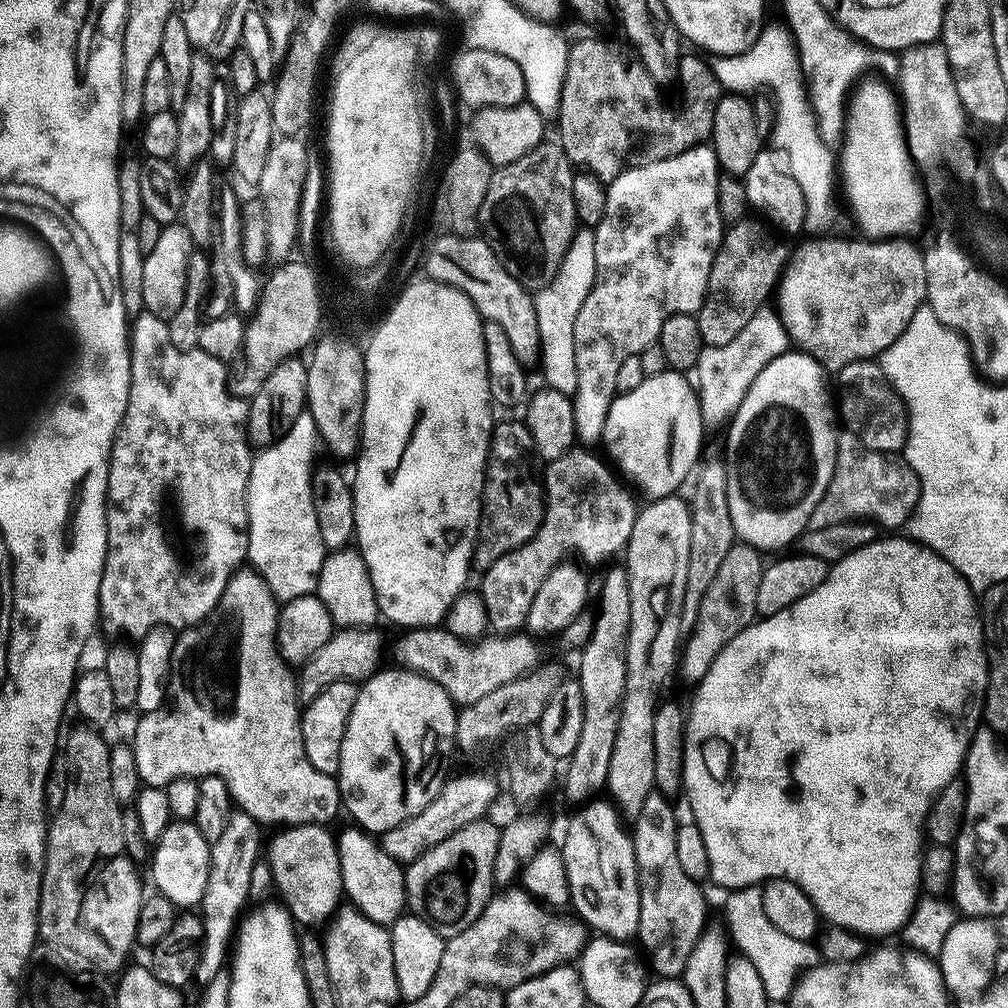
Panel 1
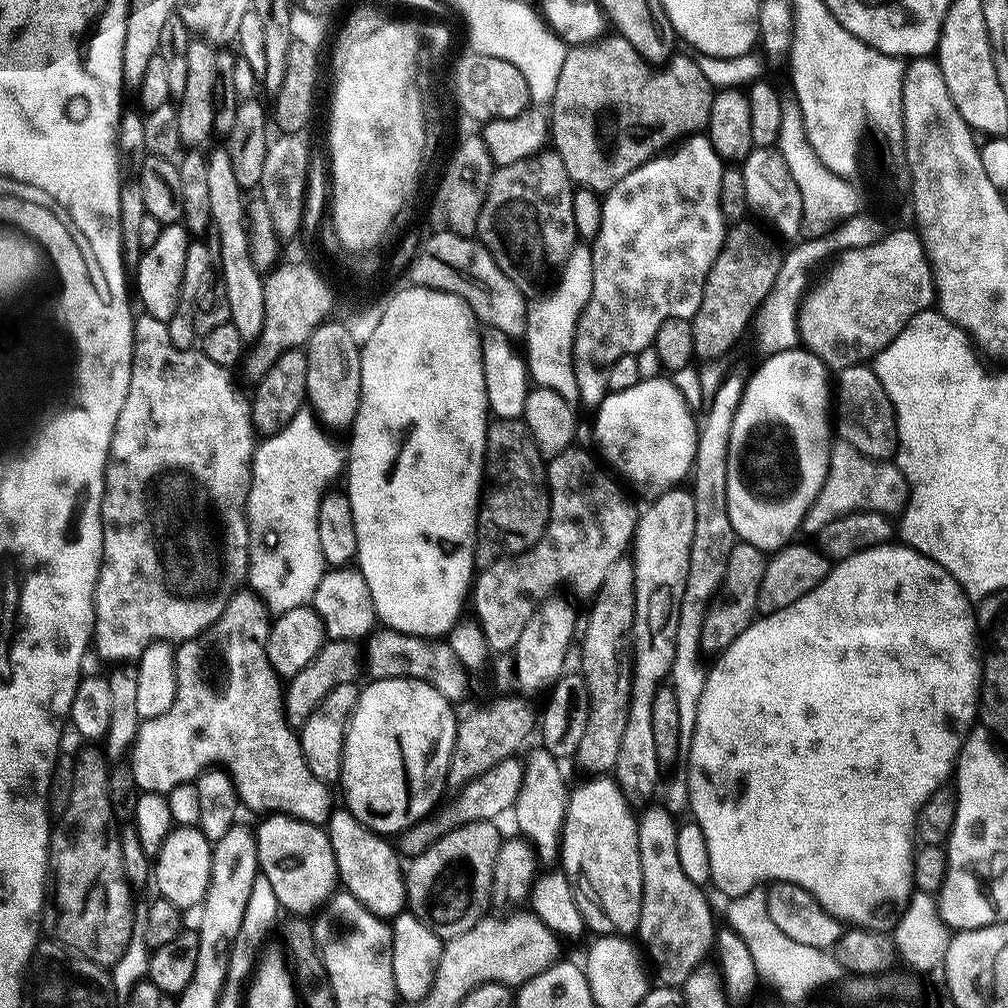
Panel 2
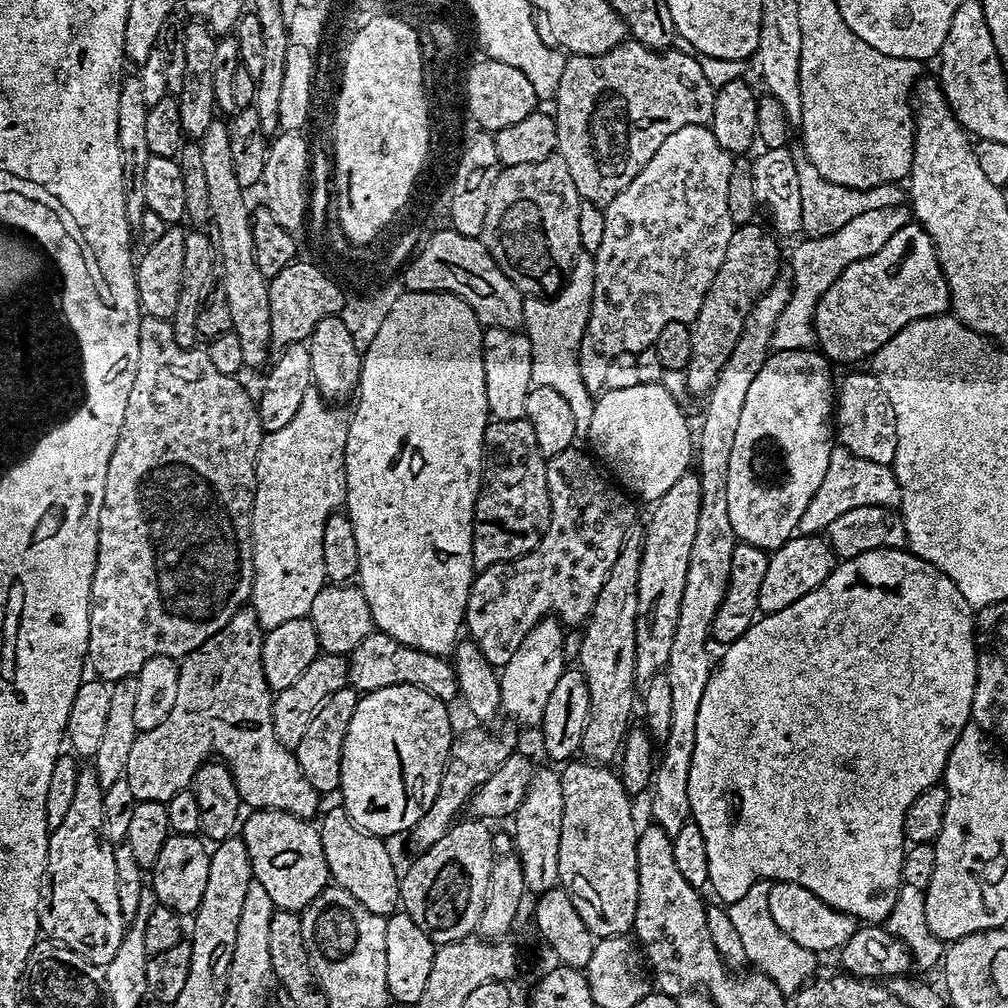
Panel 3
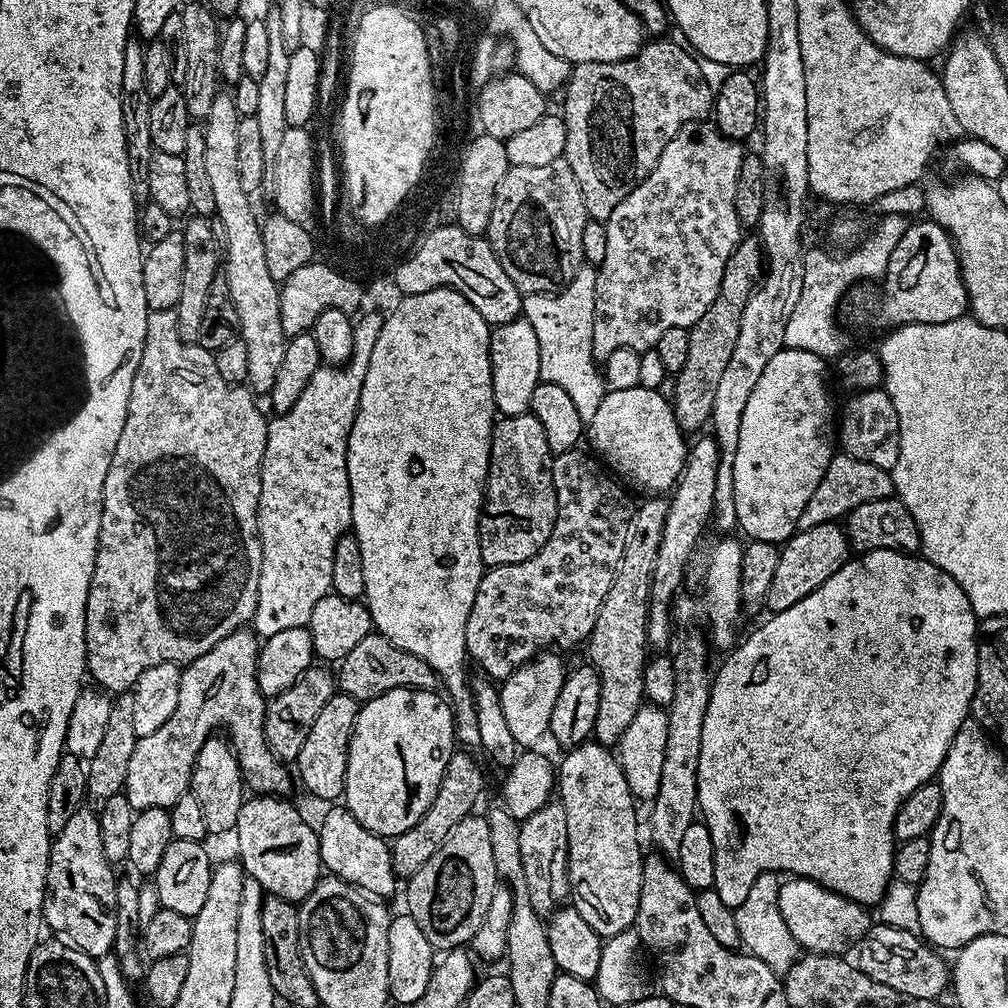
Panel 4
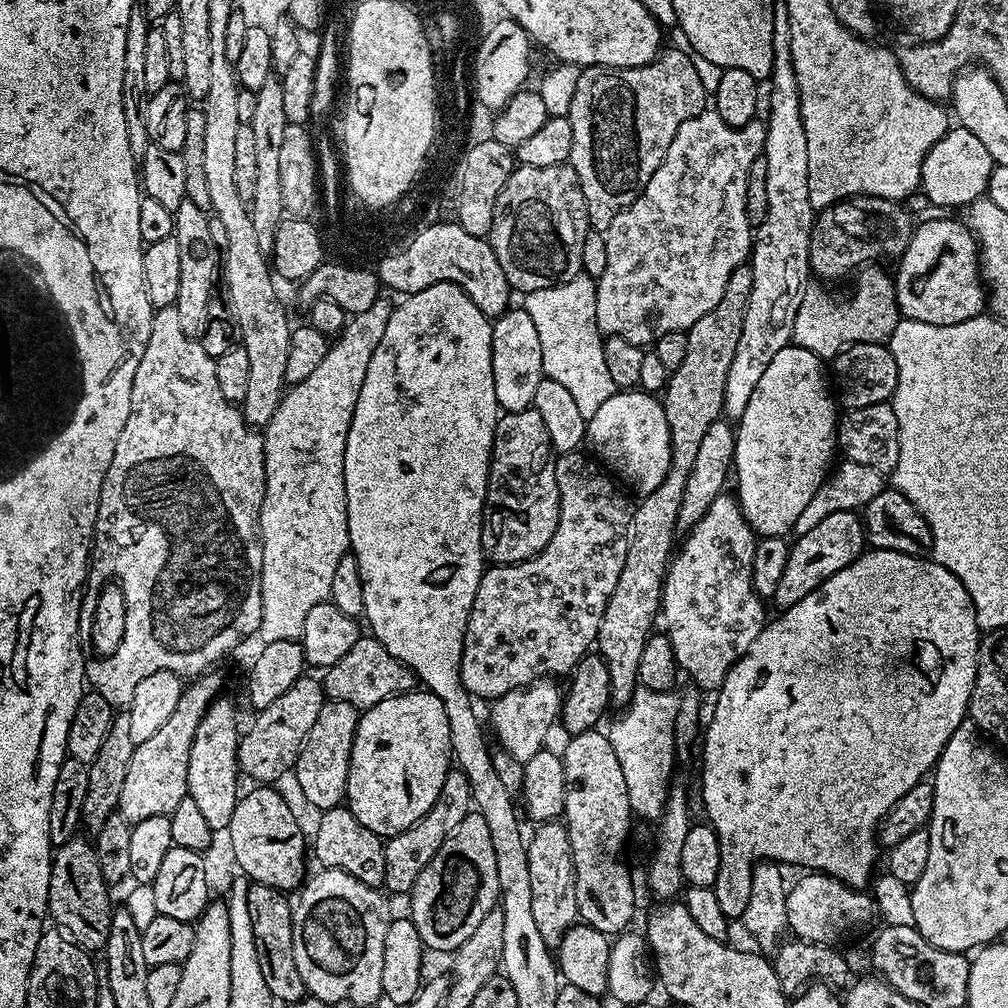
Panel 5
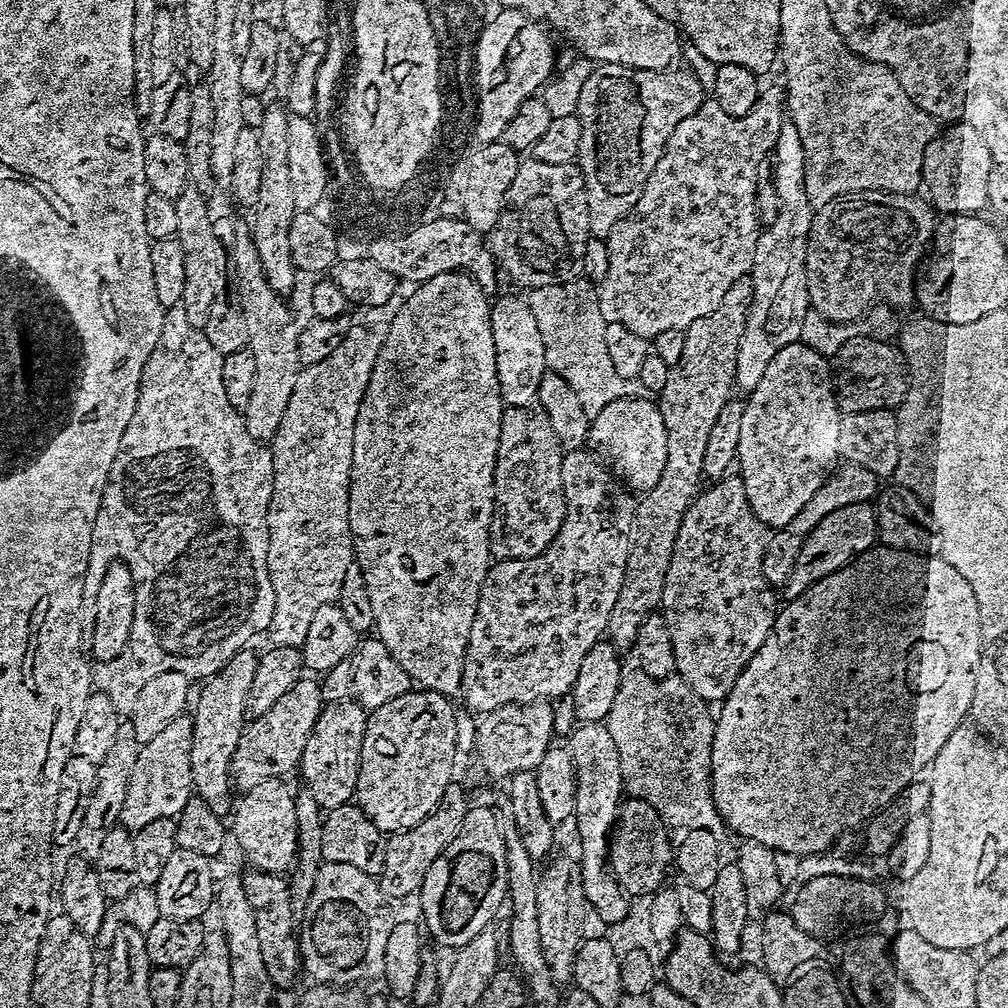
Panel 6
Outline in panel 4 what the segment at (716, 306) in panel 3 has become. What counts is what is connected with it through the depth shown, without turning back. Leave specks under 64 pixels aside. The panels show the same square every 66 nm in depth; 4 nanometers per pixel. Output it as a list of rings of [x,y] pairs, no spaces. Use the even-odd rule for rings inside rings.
[[[741,239],[740,245],[730,254],[726,262],[726,270],[722,274],[722,286],[718,286],[718,294],[714,302],[710,302],[710,310],[698,318],[698,322],[688,329],[690,338],[690,354],[686,357],[686,366],[675,373],[676,397],[670,403],[676,414],[676,421],[681,429],[700,428],[709,423],[714,393],[718,391],[718,382],[730,362],[730,354],[734,354],[734,345],[738,342],[738,330],[742,322],[742,310],[746,310],[746,302],[750,302],[766,271],[766,257],[759,239]]]

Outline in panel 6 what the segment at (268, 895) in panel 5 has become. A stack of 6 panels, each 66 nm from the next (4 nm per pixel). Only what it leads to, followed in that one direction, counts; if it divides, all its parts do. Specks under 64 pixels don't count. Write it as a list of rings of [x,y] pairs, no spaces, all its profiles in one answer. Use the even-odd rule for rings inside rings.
[[[248,870],[241,875],[242,890],[246,892],[246,903],[250,905],[250,911],[254,914],[254,927],[258,934],[258,951],[262,953],[262,966],[266,966],[269,985],[280,988],[288,988],[296,980],[296,975],[301,975],[300,943],[298,941],[298,922],[296,913],[290,906],[290,892],[288,880],[283,875],[275,872],[261,872]]]

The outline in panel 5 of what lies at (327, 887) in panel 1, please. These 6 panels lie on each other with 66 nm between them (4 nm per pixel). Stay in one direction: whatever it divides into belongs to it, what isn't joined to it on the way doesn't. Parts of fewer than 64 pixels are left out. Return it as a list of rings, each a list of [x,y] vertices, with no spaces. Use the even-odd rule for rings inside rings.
[[[256,786],[253,792],[245,791],[240,800],[234,806],[234,818],[230,818],[226,829],[226,836],[232,839],[232,856],[236,859],[236,864],[241,873],[249,881],[274,886],[281,892],[288,894],[299,889],[306,879],[304,872],[304,832],[300,829],[300,824],[296,821],[296,816],[292,813],[290,805],[284,801],[284,796],[280,792],[275,792],[272,786]]]

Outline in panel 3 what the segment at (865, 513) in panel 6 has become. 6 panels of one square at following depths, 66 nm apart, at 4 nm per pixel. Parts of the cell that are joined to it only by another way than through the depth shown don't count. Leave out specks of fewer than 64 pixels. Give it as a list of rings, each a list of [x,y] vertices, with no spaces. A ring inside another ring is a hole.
[[[797,534],[793,536],[768,557],[762,590],[758,590],[759,611],[767,614],[786,610],[786,606],[798,602],[798,598],[810,594],[810,590],[822,586],[822,582],[826,582],[826,578],[837,563],[837,558],[823,535],[801,536]]]

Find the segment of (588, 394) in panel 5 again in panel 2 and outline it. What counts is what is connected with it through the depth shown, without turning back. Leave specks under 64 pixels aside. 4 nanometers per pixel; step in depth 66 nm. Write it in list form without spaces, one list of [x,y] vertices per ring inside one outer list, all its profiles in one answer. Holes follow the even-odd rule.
[[[577,246],[573,248],[570,258],[558,273],[558,279],[555,281],[556,289],[552,293],[549,291],[543,298],[537,299],[528,317],[526,363],[531,383],[541,388],[554,390],[554,394],[562,394],[562,398],[566,398],[566,402],[570,402],[574,406],[580,404],[580,395],[574,374],[572,347],[578,318],[582,314],[586,302],[590,302],[590,290],[593,282],[594,266],[592,265],[591,247]]]

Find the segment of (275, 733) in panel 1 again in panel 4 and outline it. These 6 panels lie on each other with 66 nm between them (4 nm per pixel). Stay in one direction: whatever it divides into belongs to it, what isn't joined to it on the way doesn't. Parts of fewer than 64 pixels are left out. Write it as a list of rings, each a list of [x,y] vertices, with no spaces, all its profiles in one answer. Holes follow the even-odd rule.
[[[241,630],[226,634],[226,638],[210,646],[206,654],[183,665],[178,686],[178,706],[174,706],[174,714],[170,714],[170,718],[166,718],[166,722],[162,722],[162,726],[158,726],[154,734],[139,737],[134,746],[134,754],[130,754],[130,770],[126,770],[126,782],[122,795],[137,812],[147,808],[172,808],[174,802],[178,802],[178,798],[182,798],[182,794],[189,791],[192,783],[192,767],[198,758],[198,750],[202,750],[209,736],[221,730],[226,733],[227,739],[236,751],[240,769],[244,771],[244,783],[253,793],[288,794],[291,790],[292,780],[284,769],[287,768],[285,761],[277,758],[272,753],[272,747],[266,742],[264,733],[266,698],[262,690],[258,690],[257,651],[257,637],[251,631]]]

